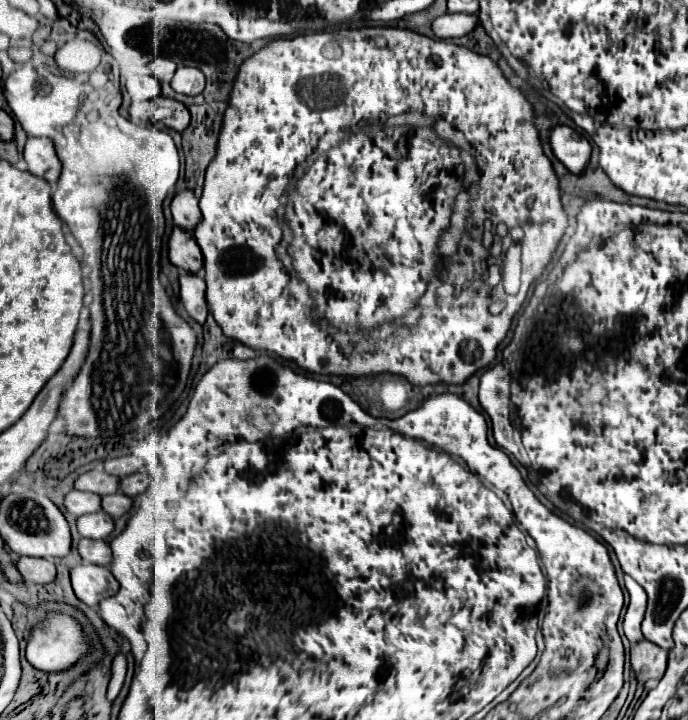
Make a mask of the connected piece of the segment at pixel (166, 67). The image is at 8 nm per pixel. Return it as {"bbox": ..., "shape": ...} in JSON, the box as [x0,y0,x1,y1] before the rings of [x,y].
{"bbox":[150,58,176,82],"shape":[[[154,58],[150,62],[150,70],[160,82],[166,82],[166,80],[172,78],[172,74],[176,70],[176,64],[172,60],[168,60],[168,58]]]}

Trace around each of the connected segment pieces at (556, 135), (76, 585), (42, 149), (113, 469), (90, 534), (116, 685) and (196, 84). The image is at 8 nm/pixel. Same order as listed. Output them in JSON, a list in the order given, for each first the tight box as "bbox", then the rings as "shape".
[{"bbox":[550,126,592,174],"shape":[[[556,126],[550,134],[550,146],[556,158],[574,174],[584,172],[590,162],[592,146],[590,142],[568,126]]]},{"bbox":[70,564,118,606],"shape":[[[80,564],[70,570],[70,580],[74,594],[88,606],[96,606],[104,594],[104,598],[114,596],[118,590],[118,580],[106,566],[96,564]]]},{"bbox":[24,138,60,184],"shape":[[[28,138],[24,146],[24,160],[28,164],[28,172],[56,184],[60,176],[60,160],[56,156],[54,144],[48,138]]]},{"bbox":[104,456,144,478],"shape":[[[120,456],[120,458],[112,458],[112,460],[104,462],[104,470],[108,474],[120,476],[120,478],[138,472],[142,466],[144,466],[144,462],[140,464],[140,458],[136,458],[136,456]]]},{"bbox":[78,510,114,538],"shape":[[[104,510],[94,514],[84,514],[78,518],[78,532],[84,538],[106,538],[114,528],[112,516],[108,516]]]},{"bbox":[108,654,126,700],"shape":[[[118,654],[112,662],[112,678],[108,684],[108,700],[114,700],[124,684],[124,676],[126,676],[126,658],[122,654]]]},{"bbox":[172,66,204,96],"shape":[[[180,66],[172,78],[172,88],[178,94],[198,96],[204,90],[204,74],[198,68]]]}]

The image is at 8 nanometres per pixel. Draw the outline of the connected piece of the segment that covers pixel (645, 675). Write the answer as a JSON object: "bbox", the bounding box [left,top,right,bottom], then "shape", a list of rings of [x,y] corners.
{"bbox":[630,640,668,682],"shape":[[[648,640],[634,644],[630,650],[630,664],[638,682],[660,680],[666,672],[666,660],[668,652]]]}

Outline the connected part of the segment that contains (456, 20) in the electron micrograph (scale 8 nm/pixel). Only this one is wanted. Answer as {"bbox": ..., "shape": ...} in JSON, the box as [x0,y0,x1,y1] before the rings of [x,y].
{"bbox":[432,14,478,38],"shape":[[[442,14],[440,18],[434,20],[432,30],[438,38],[460,38],[472,32],[478,24],[478,14],[468,16],[468,14]]]}

